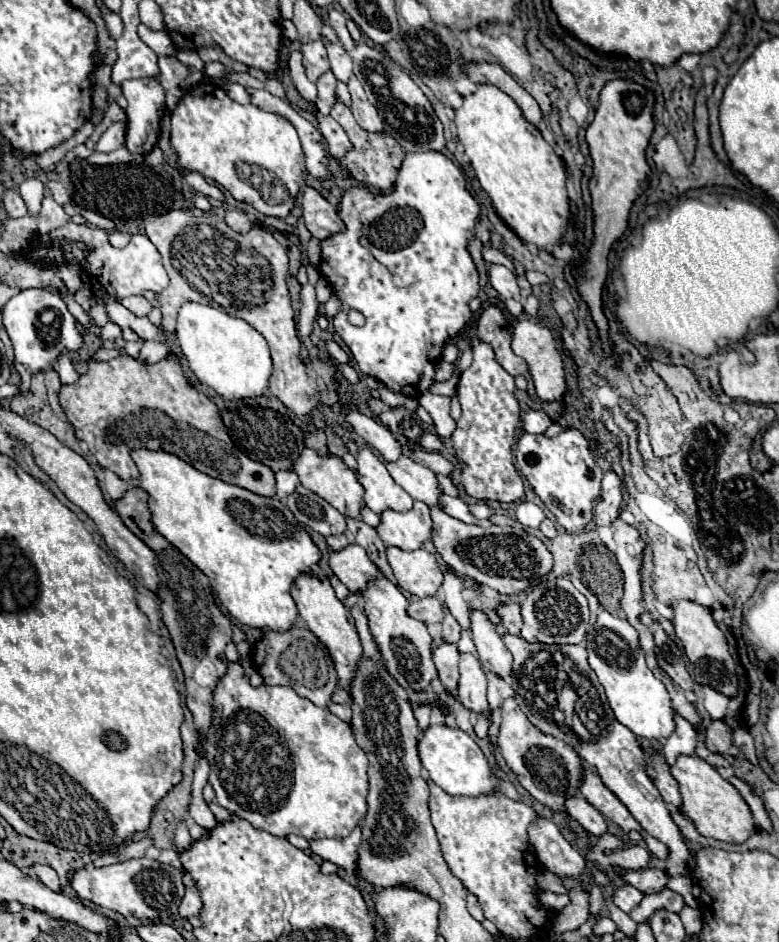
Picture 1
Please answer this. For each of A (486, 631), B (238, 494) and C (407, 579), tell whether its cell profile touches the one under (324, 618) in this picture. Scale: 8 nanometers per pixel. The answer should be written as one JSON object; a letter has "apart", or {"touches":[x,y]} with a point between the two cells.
{"A":"apart","B":{"touches":[293,597]},"C":"apart"}

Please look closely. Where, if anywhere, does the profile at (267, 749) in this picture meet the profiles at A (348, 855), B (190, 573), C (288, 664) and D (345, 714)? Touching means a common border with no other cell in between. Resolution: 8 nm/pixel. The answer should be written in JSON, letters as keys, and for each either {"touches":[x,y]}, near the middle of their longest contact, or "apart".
{"A":{"touches":[335,838]},"B":{"touches":[213,691]},"C":{"touches":[296,693]},"D":{"touches":[337,716]}}

